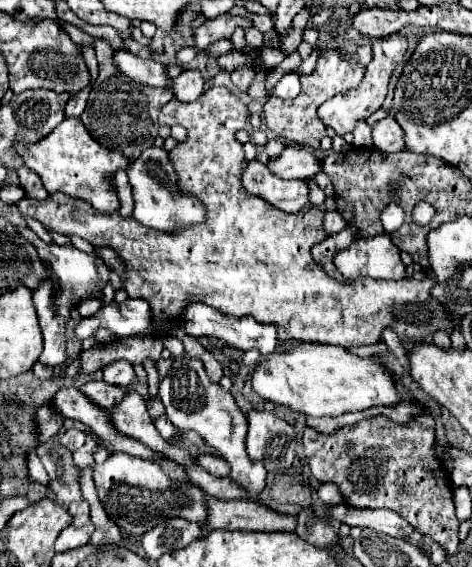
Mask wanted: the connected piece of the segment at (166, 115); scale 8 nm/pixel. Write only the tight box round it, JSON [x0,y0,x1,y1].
[16,87,456,347]

